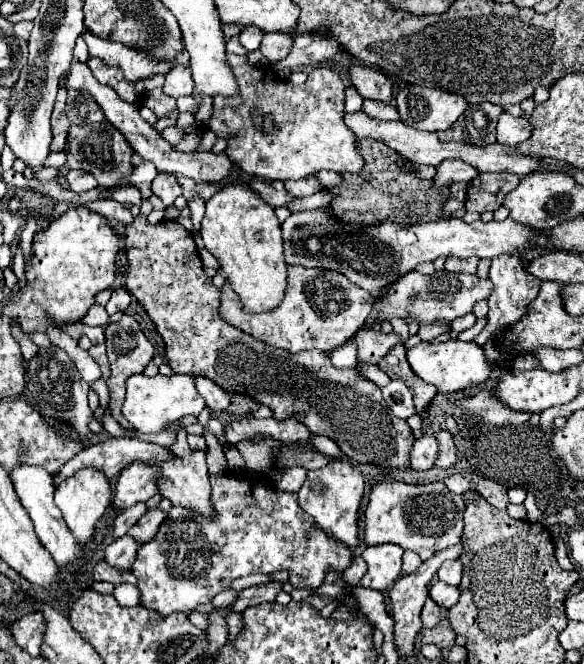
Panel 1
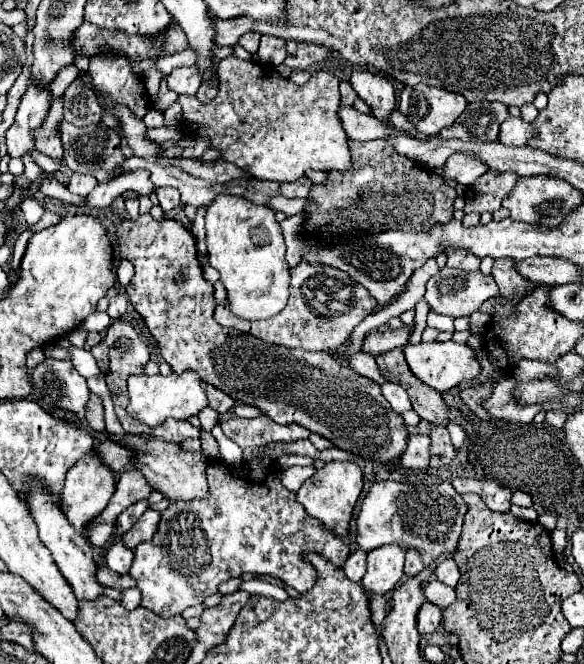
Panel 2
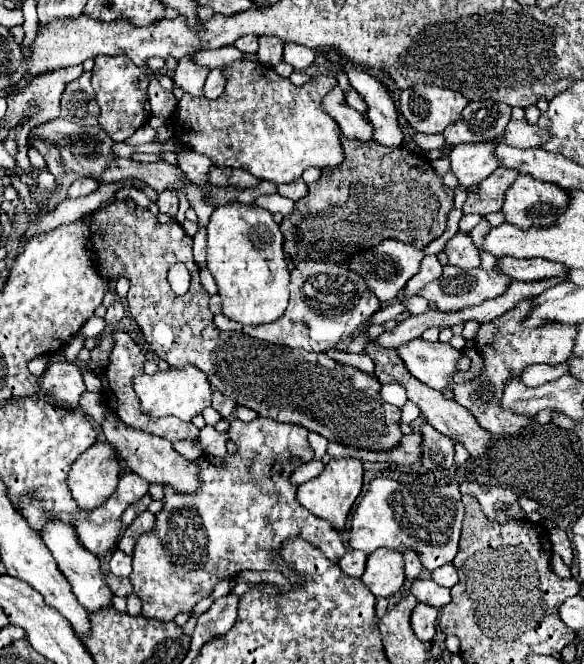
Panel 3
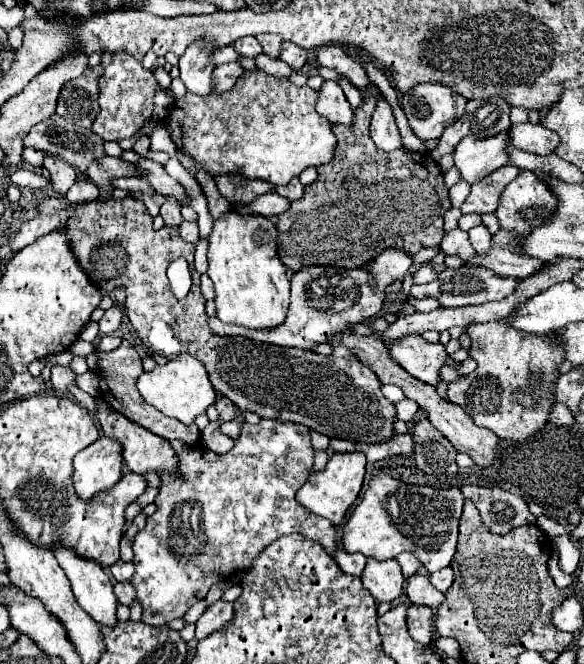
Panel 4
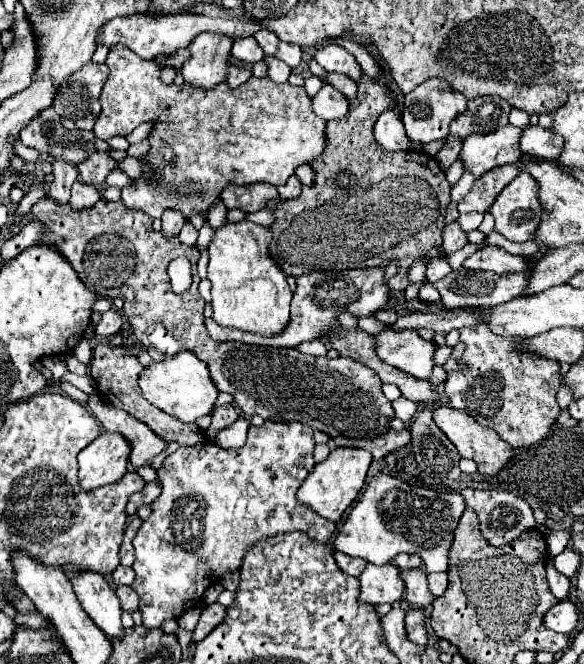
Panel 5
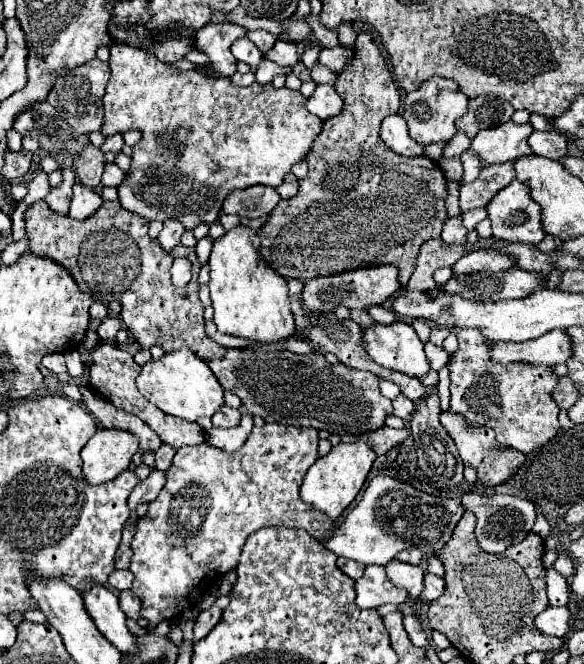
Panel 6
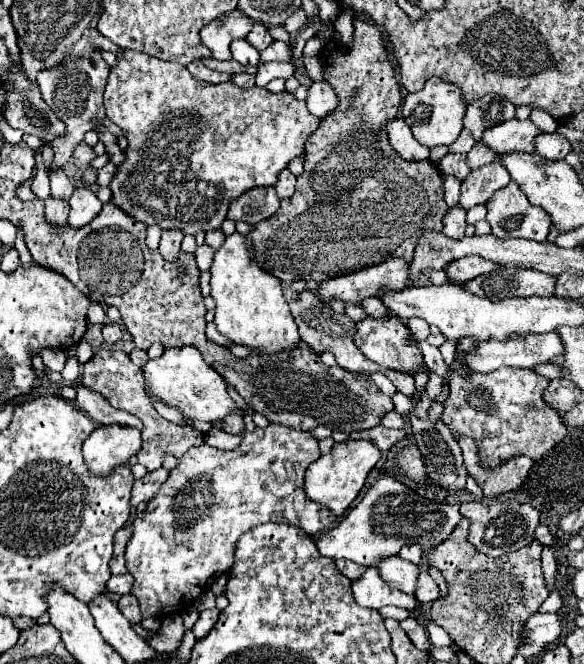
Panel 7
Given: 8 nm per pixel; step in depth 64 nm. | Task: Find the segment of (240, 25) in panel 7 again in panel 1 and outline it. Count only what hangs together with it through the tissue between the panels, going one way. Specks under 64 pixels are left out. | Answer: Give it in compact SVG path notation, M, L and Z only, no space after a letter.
M174 66L168 74L166 74L166 82L164 82L164 94L168 96L188 96L194 92L194 80L190 74L190 68L186 66Z

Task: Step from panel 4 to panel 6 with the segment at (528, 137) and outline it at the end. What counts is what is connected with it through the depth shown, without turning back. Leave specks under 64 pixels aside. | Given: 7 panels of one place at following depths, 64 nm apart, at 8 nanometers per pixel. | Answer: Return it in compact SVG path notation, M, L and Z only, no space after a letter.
M534 130L532 136L528 138L528 144L532 148L534 154L538 156L546 156L550 160L560 160L566 154L566 136L558 134L558 132L538 132Z

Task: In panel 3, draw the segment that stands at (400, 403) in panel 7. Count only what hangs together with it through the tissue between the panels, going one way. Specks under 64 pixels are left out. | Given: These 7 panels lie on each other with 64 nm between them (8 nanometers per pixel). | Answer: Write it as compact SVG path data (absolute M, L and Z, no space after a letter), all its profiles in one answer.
M408 402L406 406L402 406L402 408L400 408L400 412L402 412L402 422L410 424L410 422L414 422L414 420L418 418L418 414L420 414L420 408L418 408L416 404Z

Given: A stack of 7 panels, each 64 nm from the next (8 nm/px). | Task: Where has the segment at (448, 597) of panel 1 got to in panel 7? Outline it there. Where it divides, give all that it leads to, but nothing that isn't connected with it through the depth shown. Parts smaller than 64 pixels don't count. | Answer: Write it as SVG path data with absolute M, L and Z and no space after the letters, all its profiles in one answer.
M394 554L394 556L388 556L388 558L380 560L376 568L380 570L382 580L390 588L414 594L414 590L416 590L416 576L420 572L420 568L416 564L412 564L412 562L404 560L404 558L400 558L398 554Z

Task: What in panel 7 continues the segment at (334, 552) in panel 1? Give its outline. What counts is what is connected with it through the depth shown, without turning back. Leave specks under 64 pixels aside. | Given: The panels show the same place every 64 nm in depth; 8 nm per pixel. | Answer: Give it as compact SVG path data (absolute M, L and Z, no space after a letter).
M278 424L244 434L242 442L234 450L218 450L208 444L190 448L178 460L178 466L170 472L158 494L148 502L146 510L132 522L132 538L126 544L124 558L128 572L134 576L132 594L138 598L142 618L164 616L170 612L166 606L196 600L206 590L206 582L212 574L228 572L234 564L236 540L258 524L282 522L298 526L310 536L326 532L336 522L336 514L328 506L312 502L304 492L306 468L318 458L320 448L310 432Z

